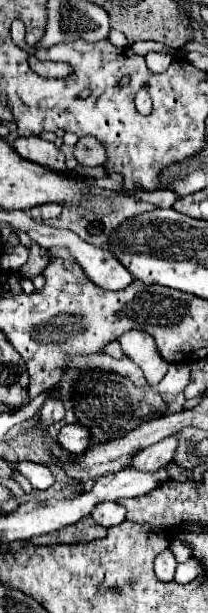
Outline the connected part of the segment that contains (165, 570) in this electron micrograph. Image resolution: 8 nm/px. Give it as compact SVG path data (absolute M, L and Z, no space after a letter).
M167 548L165 552L161 552L157 558L155 558L155 576L163 582L171 582L173 580L173 574L175 574L175 556L171 554L171 550Z

